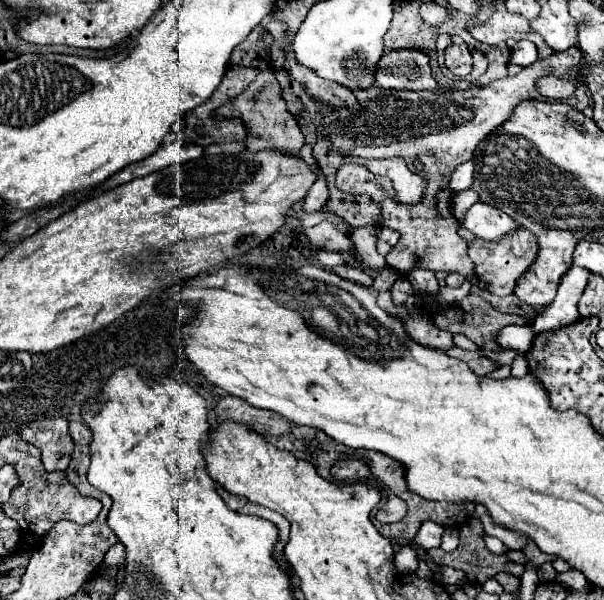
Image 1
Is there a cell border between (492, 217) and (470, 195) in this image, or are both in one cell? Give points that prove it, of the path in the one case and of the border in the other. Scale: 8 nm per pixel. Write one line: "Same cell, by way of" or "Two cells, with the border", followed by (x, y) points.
Two cells, with the border (462, 225), (462, 222), (464, 222), (464, 214), (466, 214), (466, 210), (468, 210), (470, 206), (476, 204), (476, 202), (480, 201)

